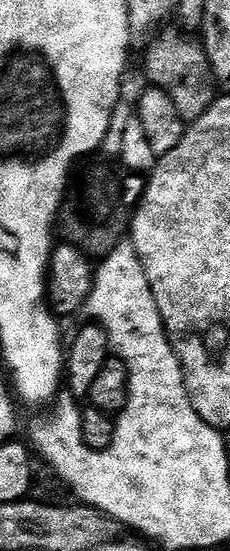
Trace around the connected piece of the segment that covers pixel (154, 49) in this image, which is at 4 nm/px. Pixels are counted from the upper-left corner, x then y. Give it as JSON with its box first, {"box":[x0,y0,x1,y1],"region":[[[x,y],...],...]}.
{"box":[146,30,214,121],"region":[[[181,30],[162,32],[151,42],[146,52],[146,72],[150,75],[149,83],[172,98],[172,106],[176,106],[182,120],[196,121],[214,105],[214,72],[210,68],[210,59],[206,57],[205,47]]]}

